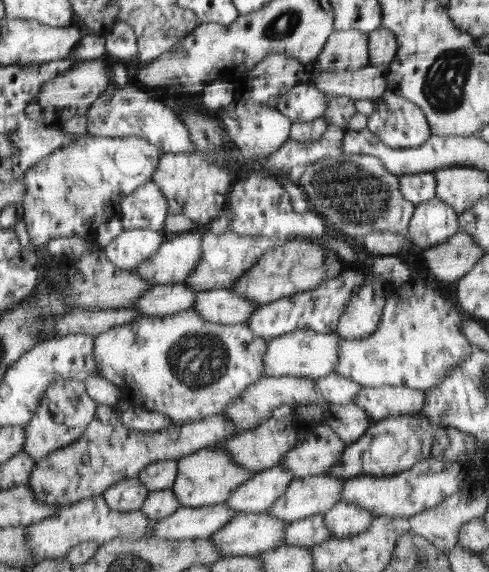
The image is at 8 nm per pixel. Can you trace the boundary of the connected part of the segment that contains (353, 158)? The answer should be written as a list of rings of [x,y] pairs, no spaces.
[[[338,154],[309,163],[298,176],[297,186],[308,197],[312,211],[327,216],[329,222],[352,237],[372,231],[409,232],[416,205],[400,192],[400,178],[394,176],[376,156]]]

